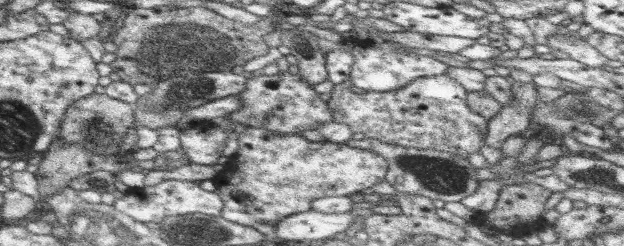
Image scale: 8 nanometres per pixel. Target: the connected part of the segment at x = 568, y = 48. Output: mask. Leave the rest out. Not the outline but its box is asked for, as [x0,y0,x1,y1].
[541,36,606,69]

